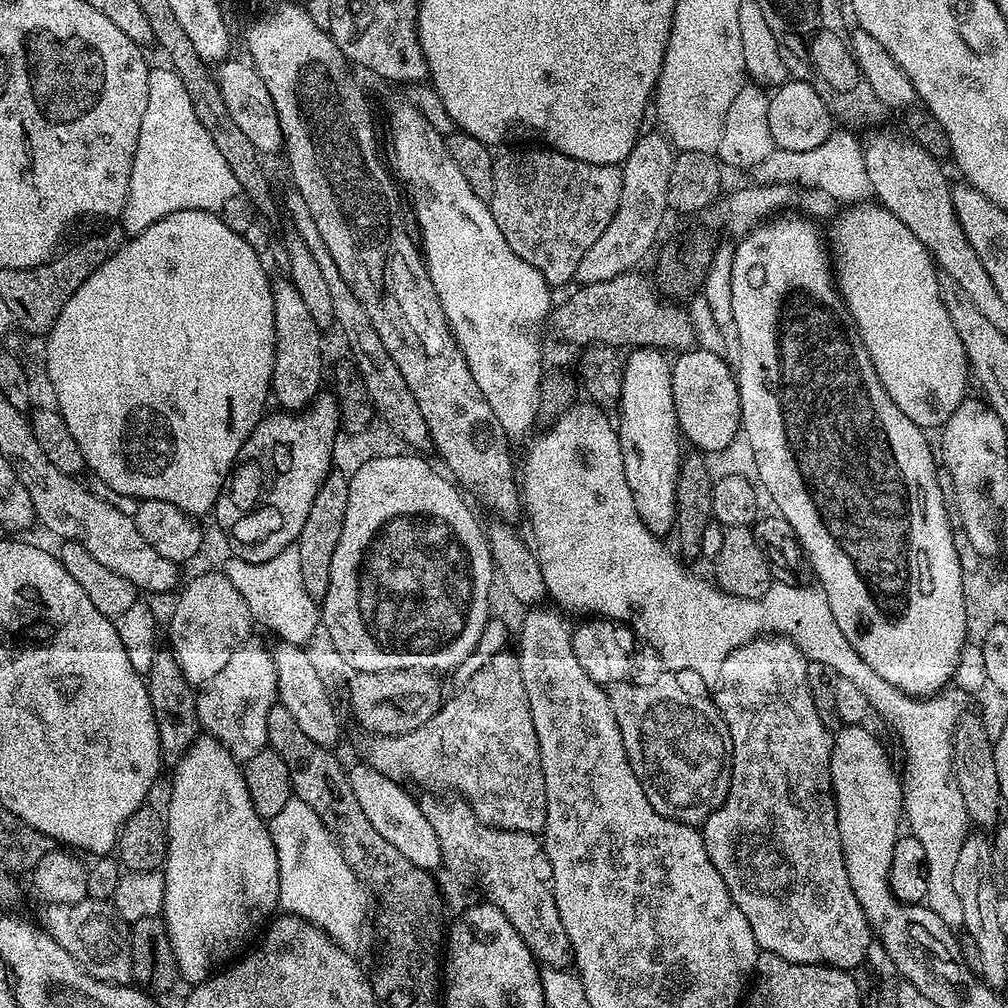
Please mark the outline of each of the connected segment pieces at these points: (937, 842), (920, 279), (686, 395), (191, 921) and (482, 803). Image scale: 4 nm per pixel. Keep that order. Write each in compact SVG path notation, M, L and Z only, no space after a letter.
M583 403L577 406L576 412L566 413L545 436L540 436L533 442L533 448L528 452L528 469L524 472L524 482L522 478L522 496L524 499L522 508L524 512L528 511L529 522L536 524L536 544L534 540L536 560L540 563L540 570L544 574L544 587L550 590L550 596L552 592L553 598L557 600L555 603L557 605L568 604L568 608L572 612L584 612L580 614L603 614L605 617L619 617L620 621L625 621L627 625L634 626L634 629L638 630L639 634L642 634L647 642L654 646L655 650L658 650L659 654L662 654L662 659L669 665L694 670L699 677L705 678L705 681L712 685L715 685L718 674L722 670L722 662L726 662L728 655L741 648L744 644L749 644L751 640L755 640L761 634L775 634L792 640L808 661L813 660L814 662L823 662L826 666L834 666L834 670L840 675L841 680L854 682L854 686L858 686L858 690L862 690L862 694L866 694L866 702L870 702L872 712L875 715L880 715L892 727L892 732L900 739L900 748L904 751L904 772L902 768L904 810L902 816L906 821L907 831L914 838L918 838L918 842L922 844L922 851L926 854L926 866L928 867L926 907L935 916L942 918L942 922L946 922L948 928L959 929L962 925L962 906L958 899L958 893L954 890L954 866L958 863L958 854L962 854L962 842L970 835L970 821L966 814L966 806L962 802L962 794L958 790L956 779L952 773L952 732L956 729L958 719L956 707L959 706L959 698L961 699L961 697L955 691L945 690L933 695L931 698L917 698L908 696L902 690L898 690L898 686L890 686L890 682L886 682L886 678L881 678L875 670L870 670L870 665L862 662L862 654L858 654L858 650L854 650L854 646L850 646L850 642L846 642L846 634L842 634L842 630L838 630L838 622L834 622L834 614L830 614L830 602L826 602L826 594L819 587L803 588L802 585L792 582L774 582L768 587L762 599L747 600L746 598L731 596L729 592L720 591L715 583L708 581L707 584L706 581L699 580L696 576L691 576L690 573L684 570L683 566L685 567L685 565L677 559L674 552L674 557L672 557L671 550L664 545L665 541L646 530L642 518L638 518L638 510L632 508L630 486L624 484L624 463L622 462L622 454L618 450L617 429L615 427L608 428L607 422L600 420L598 413L592 412L596 410L594 410L591 403Z
M861 202L845 207L841 212L844 213L832 224L830 256L847 315L860 335L890 402L894 402L894 406L918 427L943 429L950 414L954 414L966 398L964 391L968 388L968 380L970 384L970 369L962 338L958 338L958 330L954 330L954 322L950 322L950 314L940 297L936 262L926 246L914 238L910 226L906 226L902 218L894 218L894 214L879 202Z
M701 346L693 347L687 352L679 353L671 361L672 365L672 393L674 394L674 410L678 418L681 437L688 440L693 449L701 453L720 452L735 442L736 436L741 435L740 422L740 388L736 384L736 373L716 352L707 352Z
M207 734L197 735L196 741L188 747L188 752L185 756L176 761L174 771L176 771L176 773L172 776L172 793L168 796L168 812L166 808L168 856L164 859L164 867L162 869L165 888L162 919L168 931L170 944L174 950L176 965L180 971L180 980L183 981L183 983L188 983L188 986L195 986L206 982L210 977L221 971L221 969L241 951L239 948L242 947L256 931L259 933L265 921L277 911L280 903L280 895L278 894L278 854L274 850L272 836L268 833L268 824L264 817L260 816L258 812L254 810L250 792L246 790L246 778L244 777L244 769L241 761L235 760L226 750L226 746L222 746L213 736Z
M503 650L490 658L486 666L473 674L463 683L464 689L450 700L445 699L442 706L434 714L434 718L428 724L423 724L418 730L414 730L405 736L372 736L368 744L368 756L366 762L378 774L386 774L386 778L401 782L413 780L420 790L447 790L455 794L470 805L474 814L482 822L492 824L502 830L514 830L515 832L543 833L546 826L546 778L542 774L542 758L538 754L538 734L534 734L534 718L530 718L530 702L526 698L526 686L522 686L522 670L520 658L515 651Z

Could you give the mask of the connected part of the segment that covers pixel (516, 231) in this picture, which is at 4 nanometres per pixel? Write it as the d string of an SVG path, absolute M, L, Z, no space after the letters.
M528 146L525 152L504 152L492 161L494 186L490 207L502 238L550 286L572 284L582 254L618 210L622 174L615 164L591 164L554 152L547 146Z

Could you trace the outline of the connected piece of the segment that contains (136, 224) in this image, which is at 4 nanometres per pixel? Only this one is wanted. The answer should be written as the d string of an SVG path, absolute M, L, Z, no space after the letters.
M153 67L148 74L146 115L138 134L126 206L118 217L129 237L142 234L142 230L178 210L216 212L226 198L234 198L240 192L238 178L234 178L226 158L218 154L218 146L214 146L194 115L182 78L171 67L163 67Z

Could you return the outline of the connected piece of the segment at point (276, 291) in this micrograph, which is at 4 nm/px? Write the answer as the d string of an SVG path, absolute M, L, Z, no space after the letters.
M287 278L272 280L272 297L274 298L274 330L276 331L276 353L272 371L271 399L276 400L281 409L290 413L303 412L317 396L321 395L320 383L325 383L324 356L320 353L321 329L310 318L302 294Z

